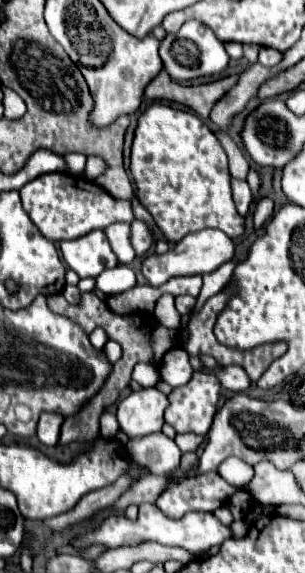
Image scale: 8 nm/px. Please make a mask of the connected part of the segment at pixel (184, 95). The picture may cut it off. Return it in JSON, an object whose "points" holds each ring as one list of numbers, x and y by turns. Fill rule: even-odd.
{"points":[[238,74,214,80,210,84,182,86,182,84,176,84,174,80,168,78,168,100,190,108,200,118,206,120,214,102,218,102,218,98,222,98,222,94,226,94,226,90,230,90,230,86,234,86,236,80,238,80]]}

